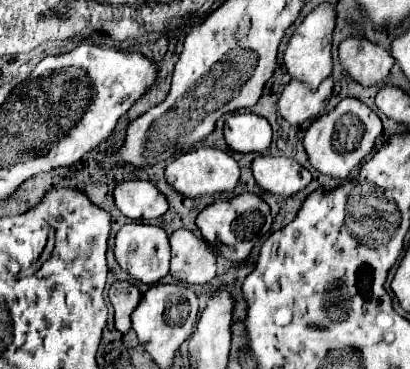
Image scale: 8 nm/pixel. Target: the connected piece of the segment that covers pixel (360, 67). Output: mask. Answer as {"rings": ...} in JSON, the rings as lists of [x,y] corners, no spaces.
{"rings":[[[348,37],[340,43],[340,61],[344,69],[360,83],[360,85],[376,85],[386,81],[394,57],[382,45],[376,45],[368,39]]]}

